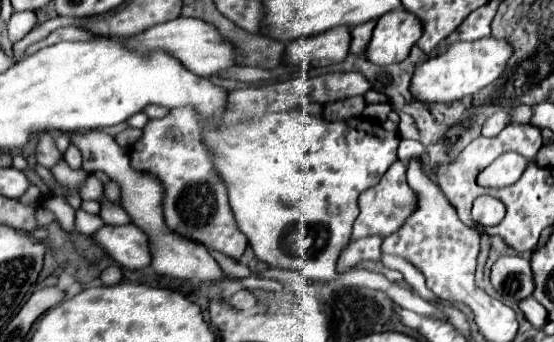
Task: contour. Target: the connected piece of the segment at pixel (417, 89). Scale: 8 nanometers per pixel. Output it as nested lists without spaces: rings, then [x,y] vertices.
[[[491,36],[475,42],[455,42],[445,52],[441,52],[435,58],[429,58],[415,70],[415,74],[411,76],[409,90],[415,96],[415,100],[423,104],[461,100],[491,84],[503,72],[511,54],[513,52],[507,42],[495,40]]]

